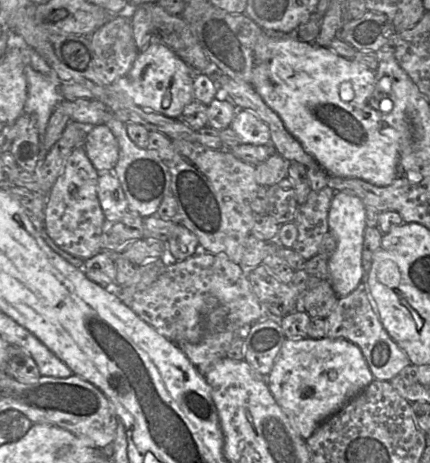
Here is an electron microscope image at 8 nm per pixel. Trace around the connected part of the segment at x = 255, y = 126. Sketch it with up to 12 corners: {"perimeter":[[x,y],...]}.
{"perimeter":[[237,109],[229,127],[241,144],[270,144],[269,127]]}

